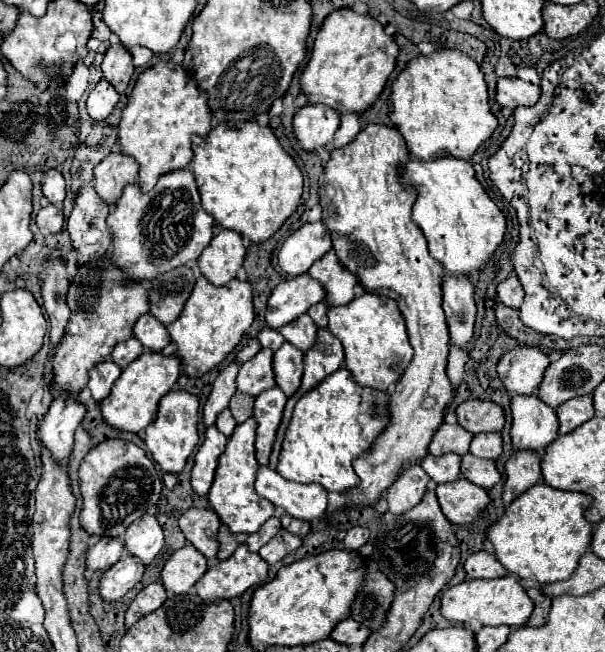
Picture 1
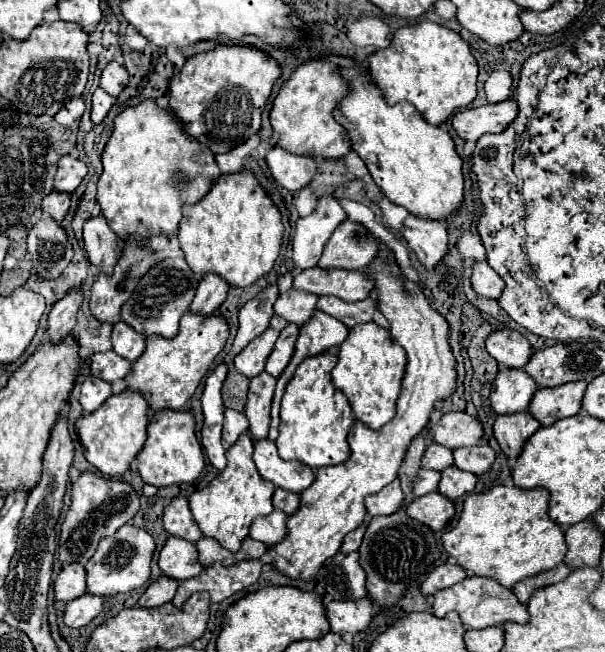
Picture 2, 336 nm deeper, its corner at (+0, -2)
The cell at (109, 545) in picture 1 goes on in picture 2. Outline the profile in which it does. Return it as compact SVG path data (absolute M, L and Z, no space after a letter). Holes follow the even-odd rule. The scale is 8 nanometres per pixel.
M81 563L67 565L55 579L55 601L73 601L85 593L85 569Z

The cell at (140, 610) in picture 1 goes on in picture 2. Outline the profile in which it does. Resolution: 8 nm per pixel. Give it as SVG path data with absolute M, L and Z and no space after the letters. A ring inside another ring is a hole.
M159 577L157 581L153 581L147 591L141 595L139 605L141 607L161 607L165 603L169 603L177 591L177 581L171 577Z

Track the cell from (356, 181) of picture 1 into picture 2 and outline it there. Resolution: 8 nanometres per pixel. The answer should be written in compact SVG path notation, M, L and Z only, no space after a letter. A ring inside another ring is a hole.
M377 255L377 259L371 263L371 275L375 279L377 309L391 323L391 337L407 351L407 371L403 379L403 391L397 401L397 413L377 431L355 421L349 431L349 459L343 465L319 467L315 471L315 481L301 495L299 511L287 517L287 535L283 537L283 543L273 547L275 557L271 565L291 579L311 581L325 559L339 551L343 537L359 527L367 515L365 497L381 491L397 477L405 451L413 437L419 435L429 423L435 401L443 401L455 391L457 363L447 341L447 321L431 307L421 287L415 293L409 293L403 281L391 275L389 261L389 255Z

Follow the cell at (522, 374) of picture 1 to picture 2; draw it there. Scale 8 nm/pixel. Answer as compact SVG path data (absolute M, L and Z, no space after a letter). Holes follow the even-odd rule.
M499 329L493 331L485 339L487 353L501 365L511 369L523 369L531 357L531 345L529 341L519 333L511 329Z

